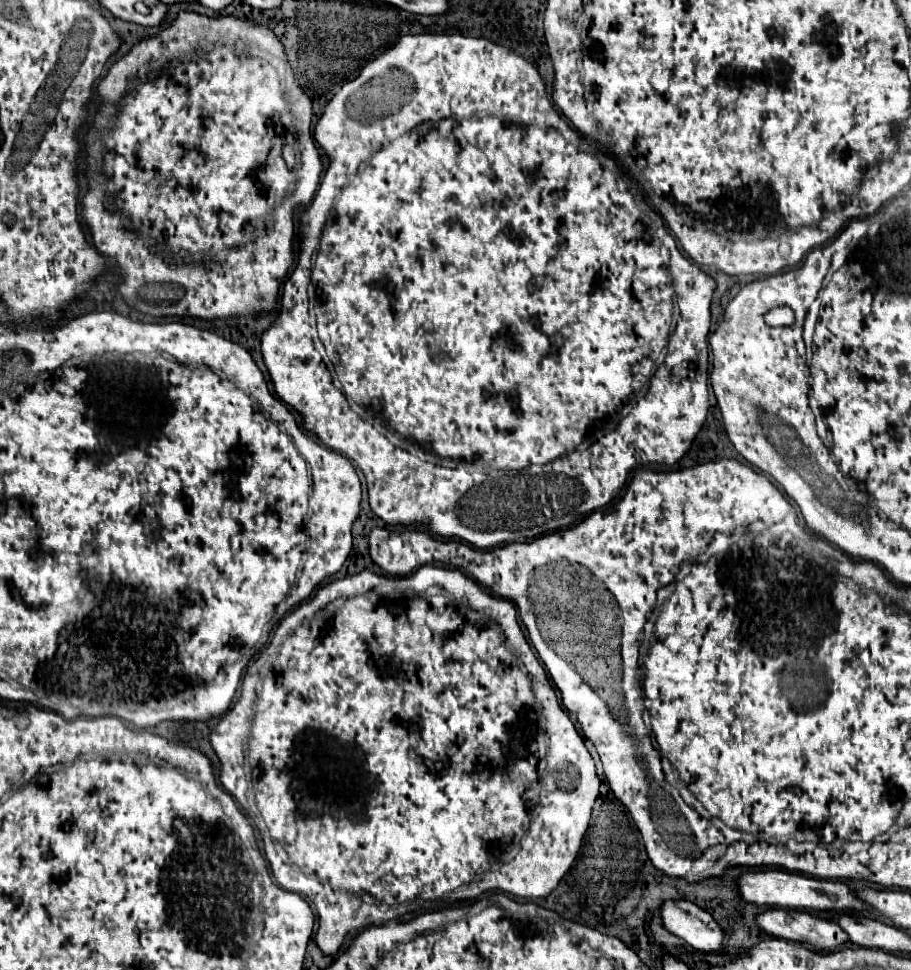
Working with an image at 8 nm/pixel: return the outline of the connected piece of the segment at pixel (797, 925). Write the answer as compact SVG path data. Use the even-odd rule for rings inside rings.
M771 909L761 913L757 923L771 937L785 937L785 941L805 943L823 953L829 953L849 941L847 933L837 923L815 917L807 911Z

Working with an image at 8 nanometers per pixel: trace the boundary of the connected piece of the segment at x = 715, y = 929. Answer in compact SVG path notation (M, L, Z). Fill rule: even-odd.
M667 901L661 909L663 925L685 939L695 951L725 953L725 935L717 921L691 901Z

